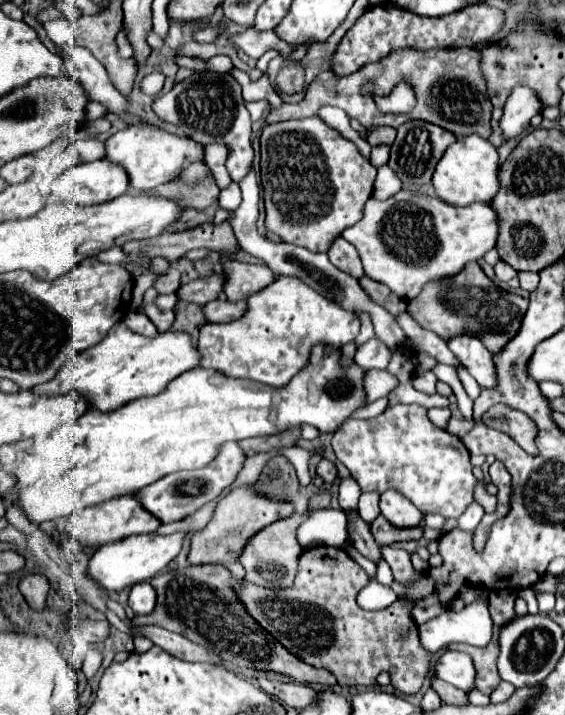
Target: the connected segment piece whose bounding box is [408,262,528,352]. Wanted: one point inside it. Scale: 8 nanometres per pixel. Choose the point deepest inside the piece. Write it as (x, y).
(470, 302)

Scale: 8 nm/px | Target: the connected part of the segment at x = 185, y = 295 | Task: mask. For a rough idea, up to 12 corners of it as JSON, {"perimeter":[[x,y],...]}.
{"perimeter":[[226,274],[192,280],[176,296],[202,306],[224,290]]}

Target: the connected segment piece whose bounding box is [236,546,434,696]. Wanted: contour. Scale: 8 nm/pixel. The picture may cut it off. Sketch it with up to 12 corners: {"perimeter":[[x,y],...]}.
{"perimeter":[[342,548],[302,552],[292,588],[236,584],[264,630],[340,686],[388,672],[412,696],[434,656],[412,600],[356,604]]}

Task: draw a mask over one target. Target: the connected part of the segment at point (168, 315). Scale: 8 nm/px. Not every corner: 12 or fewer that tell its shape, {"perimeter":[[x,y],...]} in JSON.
{"perimeter":[[146,290],[144,314],[158,328],[168,332],[176,318],[174,310],[162,311],[156,306],[158,292]]}

